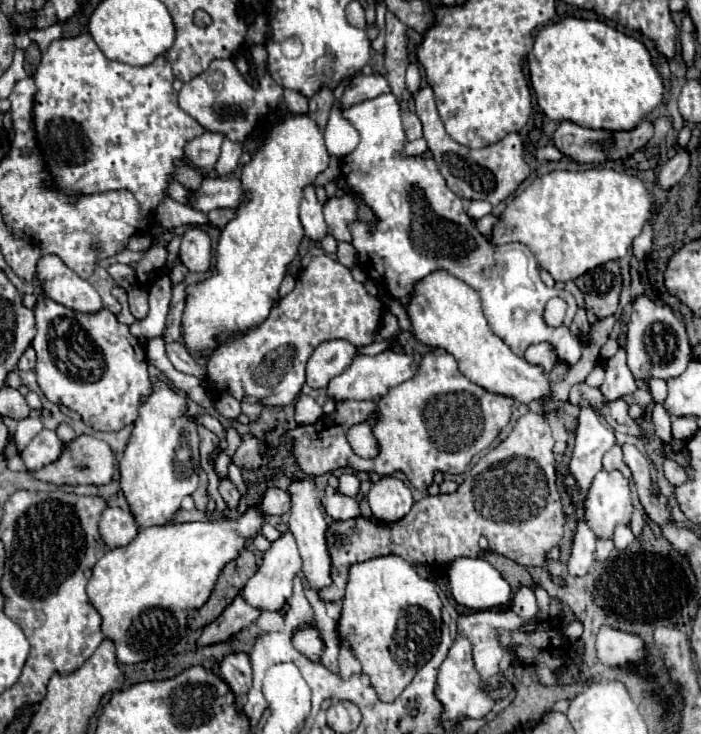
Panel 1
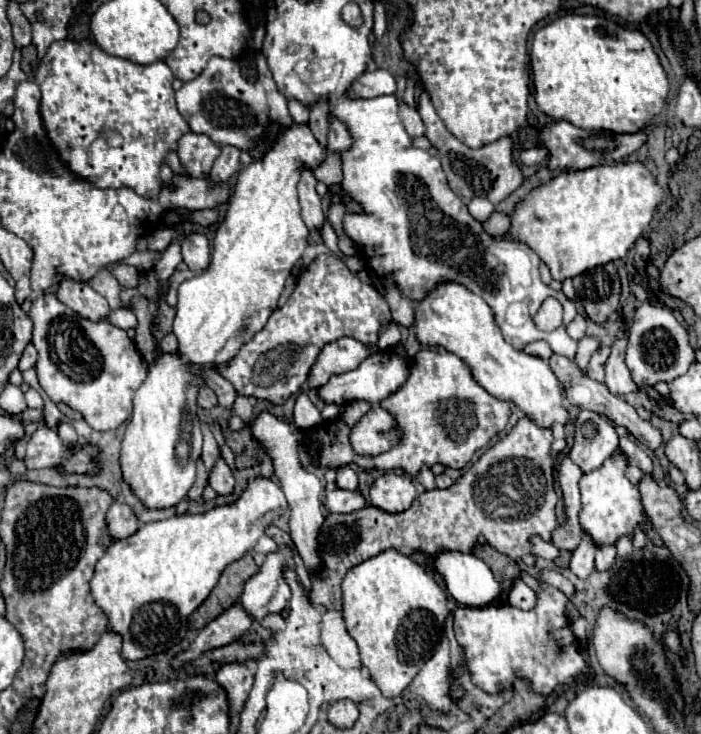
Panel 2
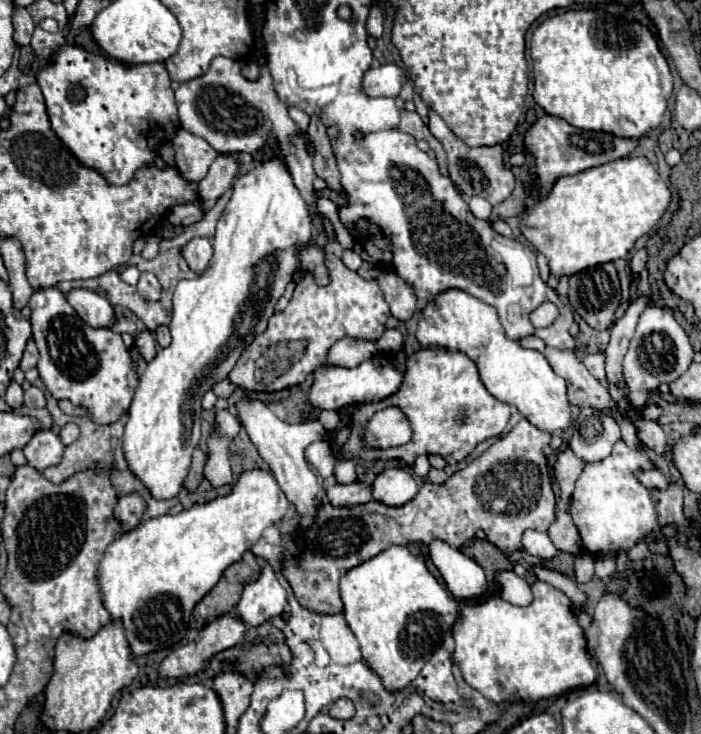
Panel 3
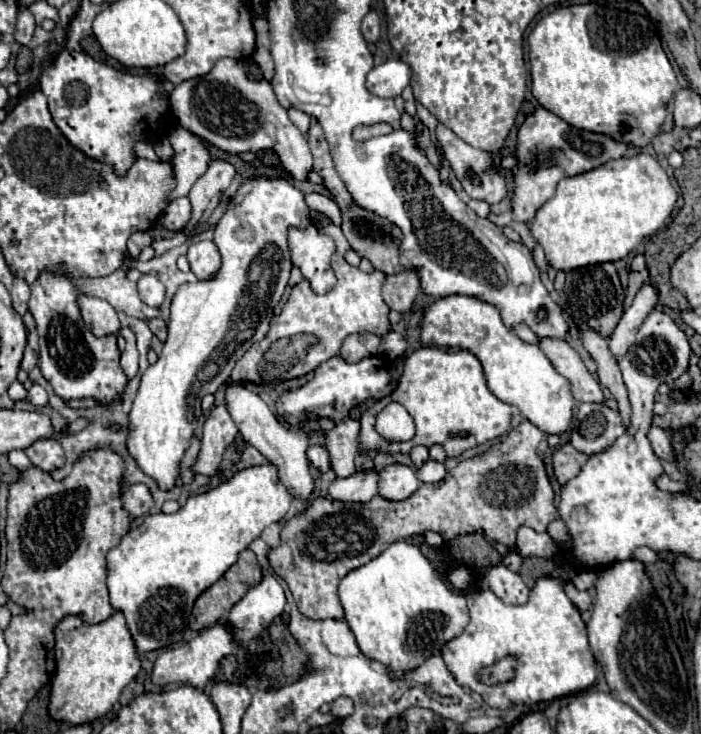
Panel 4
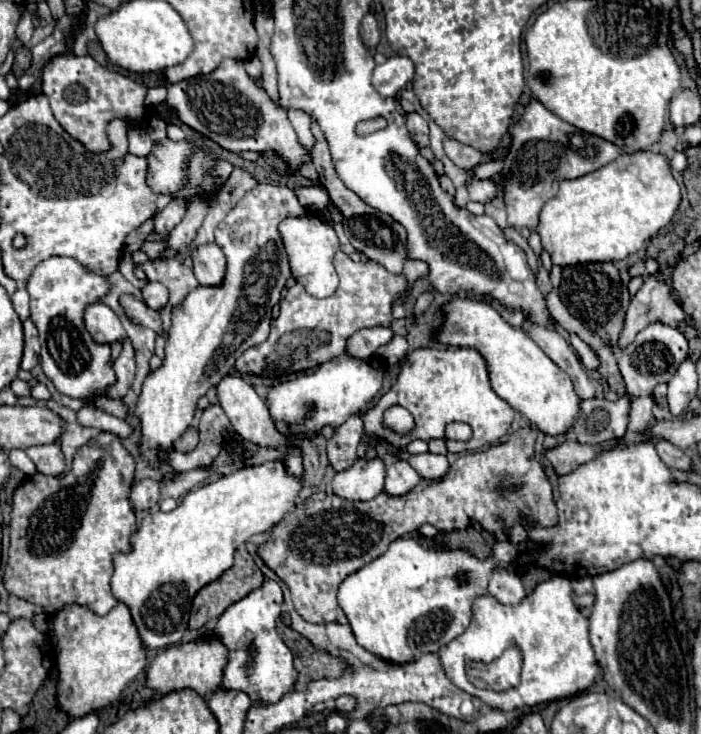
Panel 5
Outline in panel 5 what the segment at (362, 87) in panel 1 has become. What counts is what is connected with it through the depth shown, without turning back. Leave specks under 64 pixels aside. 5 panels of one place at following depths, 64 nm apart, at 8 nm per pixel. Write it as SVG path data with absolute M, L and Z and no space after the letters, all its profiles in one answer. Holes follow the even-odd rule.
M392 56L388 62L376 66L372 84L382 96L398 94L414 76L414 64L406 56Z

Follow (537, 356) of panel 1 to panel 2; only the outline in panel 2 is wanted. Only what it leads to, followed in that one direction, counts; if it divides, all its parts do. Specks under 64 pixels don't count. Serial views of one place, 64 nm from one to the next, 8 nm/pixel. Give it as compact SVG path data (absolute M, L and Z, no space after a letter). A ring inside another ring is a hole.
M542 340L526 344L526 346L524 346L524 352L526 352L526 354L534 354L534 356L540 356L540 358L544 358L544 360L548 360L548 358L552 356L552 350L550 350L550 346L548 346L546 342L542 342Z

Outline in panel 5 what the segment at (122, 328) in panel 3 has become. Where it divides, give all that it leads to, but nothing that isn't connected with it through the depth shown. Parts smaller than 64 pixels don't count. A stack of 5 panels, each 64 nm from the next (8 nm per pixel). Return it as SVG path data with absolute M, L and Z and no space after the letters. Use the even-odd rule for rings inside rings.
M126 340L120 356L116 358L114 372L116 372L116 382L114 382L114 386L108 386L104 390L104 396L106 398L124 398L126 390L132 386L134 372L136 372L136 352L134 352L130 340Z

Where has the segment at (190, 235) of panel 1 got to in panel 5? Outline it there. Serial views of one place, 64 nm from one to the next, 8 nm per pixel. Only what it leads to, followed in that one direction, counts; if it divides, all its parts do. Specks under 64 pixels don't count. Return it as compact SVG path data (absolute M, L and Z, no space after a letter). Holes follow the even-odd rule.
M216 244L200 246L194 254L194 274L200 286L220 286L222 278L226 276L226 256Z

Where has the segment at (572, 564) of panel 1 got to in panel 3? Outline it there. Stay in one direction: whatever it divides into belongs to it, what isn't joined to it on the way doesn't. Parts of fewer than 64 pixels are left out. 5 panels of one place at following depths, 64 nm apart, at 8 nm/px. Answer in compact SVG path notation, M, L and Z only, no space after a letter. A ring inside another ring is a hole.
M580 552L574 562L574 572L576 572L576 582L584 584L594 578L594 556L588 552Z

